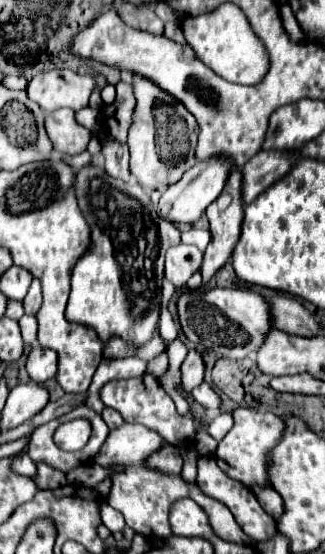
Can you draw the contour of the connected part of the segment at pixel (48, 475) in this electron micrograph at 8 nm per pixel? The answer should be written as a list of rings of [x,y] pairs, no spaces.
[[[37,462],[37,474],[33,476],[33,482],[37,484],[37,488],[47,490],[47,488],[59,488],[67,484],[67,476],[61,470],[51,468],[45,462]]]

